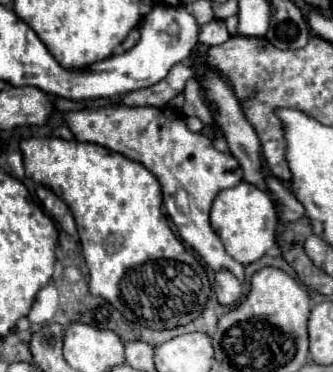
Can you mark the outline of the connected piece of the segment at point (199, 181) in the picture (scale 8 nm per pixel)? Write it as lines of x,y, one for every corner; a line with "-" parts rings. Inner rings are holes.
108,105
108,107
100,107
100,109
82,109
82,111
72,111
66,115
68,127
72,129
74,137
78,141
88,141
88,143
96,143
102,145
110,151
122,153
124,157
142,163
150,173
156,175
156,179
162,185
162,197
164,197
164,207
170,215
170,219
174,221
182,241
186,245
190,245
214,271
226,267
228,271
232,271
234,275
238,275
238,279
244,279
244,267
240,263
236,263
234,259
230,259
230,255
224,251
224,245
220,241
220,237
216,235
216,231
210,227
208,215
210,215
210,207
212,201
216,199
216,195
222,189
230,189
236,187
242,181
242,169
238,165
238,161
228,155
228,153
220,153
214,149
212,139
208,139
202,133
192,133
186,123
184,123
184,115
170,109
170,107
124,107
124,105

